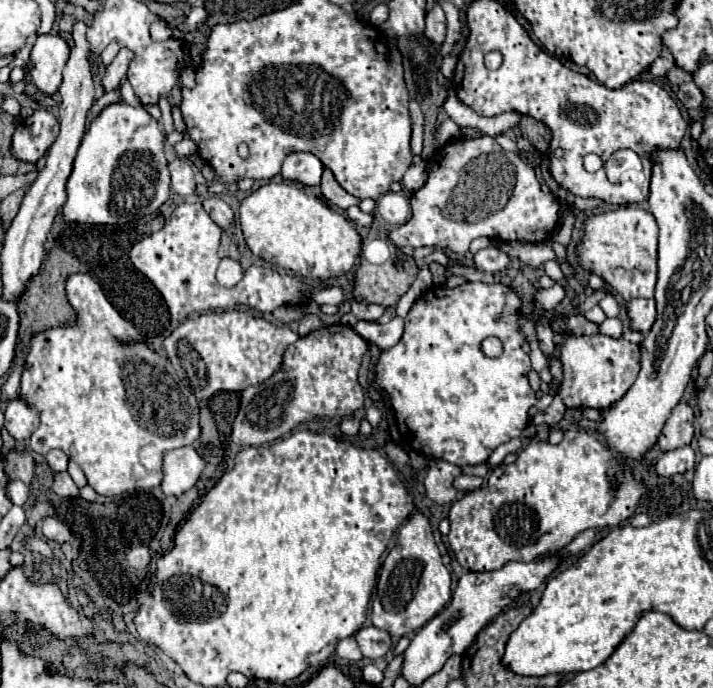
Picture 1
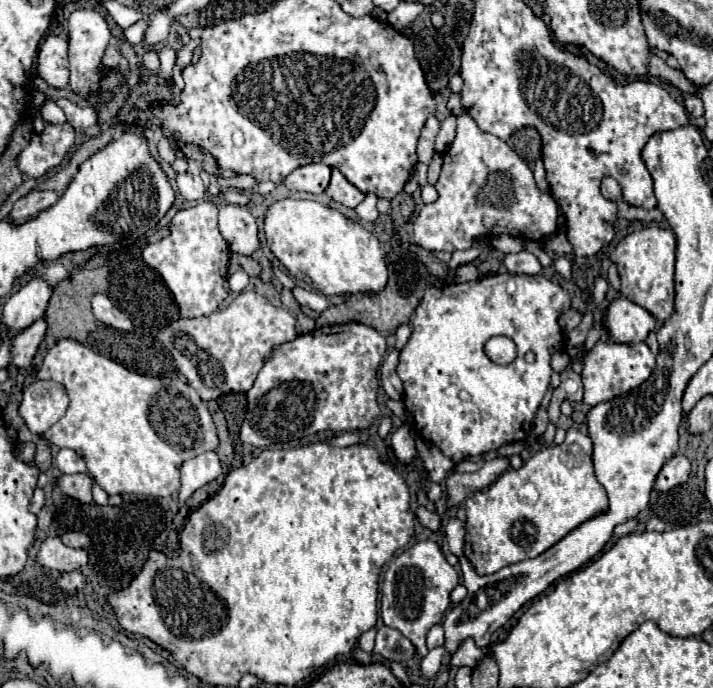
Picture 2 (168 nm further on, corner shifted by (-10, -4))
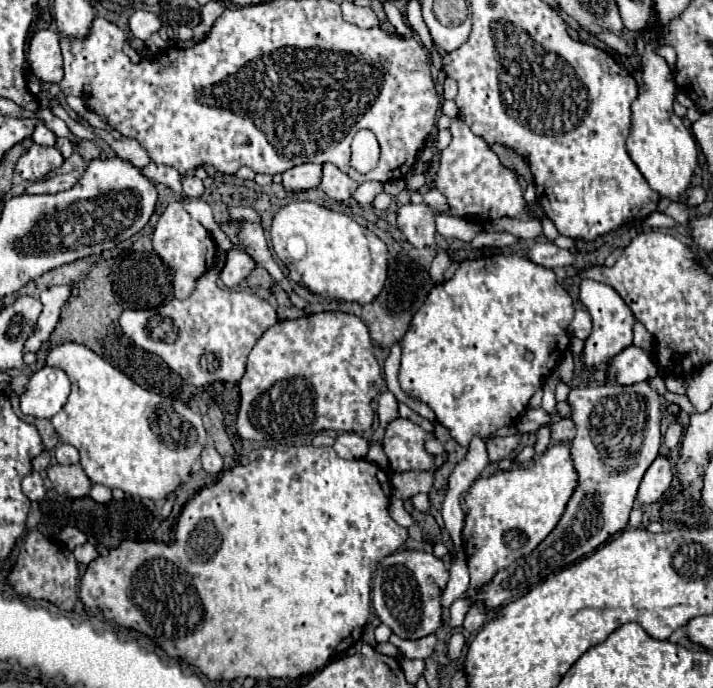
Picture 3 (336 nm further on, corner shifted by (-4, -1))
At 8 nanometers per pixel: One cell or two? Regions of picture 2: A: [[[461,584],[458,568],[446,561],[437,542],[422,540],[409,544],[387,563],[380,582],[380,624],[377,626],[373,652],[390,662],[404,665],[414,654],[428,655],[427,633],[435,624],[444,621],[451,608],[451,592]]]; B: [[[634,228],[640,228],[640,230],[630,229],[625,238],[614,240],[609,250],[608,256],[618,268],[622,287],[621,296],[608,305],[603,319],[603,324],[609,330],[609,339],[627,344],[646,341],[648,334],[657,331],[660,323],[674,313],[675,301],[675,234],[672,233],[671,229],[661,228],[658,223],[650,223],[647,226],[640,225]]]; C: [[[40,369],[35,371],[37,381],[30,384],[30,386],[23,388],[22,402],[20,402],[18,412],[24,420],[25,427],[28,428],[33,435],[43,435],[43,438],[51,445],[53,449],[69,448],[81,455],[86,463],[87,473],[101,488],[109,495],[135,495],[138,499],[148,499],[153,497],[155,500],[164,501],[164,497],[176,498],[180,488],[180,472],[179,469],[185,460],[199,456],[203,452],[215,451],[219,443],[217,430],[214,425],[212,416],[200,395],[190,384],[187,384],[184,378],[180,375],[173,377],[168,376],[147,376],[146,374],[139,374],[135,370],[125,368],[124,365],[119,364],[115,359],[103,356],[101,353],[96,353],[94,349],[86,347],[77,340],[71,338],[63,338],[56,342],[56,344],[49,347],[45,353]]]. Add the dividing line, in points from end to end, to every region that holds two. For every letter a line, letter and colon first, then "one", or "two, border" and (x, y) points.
A: two, border (381, 623), (397, 629), (410, 642), (415, 653)
B: two, border (620, 296), (627, 297), (631, 301), (645, 307), (659, 323)
C: two, border (37, 380), (49, 379), (56, 381), (64, 388), (68, 398), (65, 411), (44, 435)

